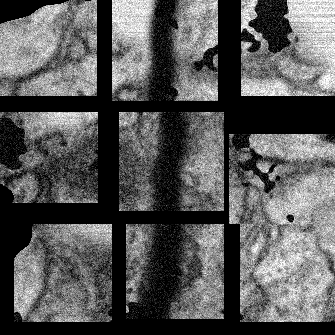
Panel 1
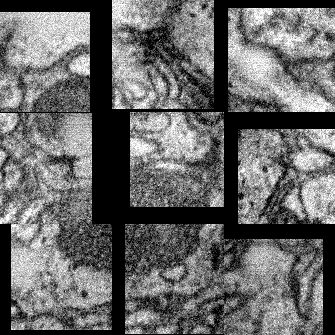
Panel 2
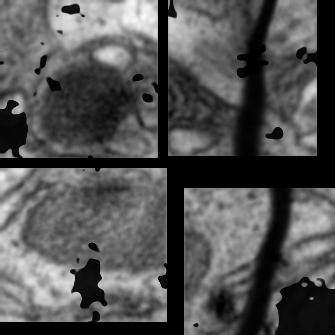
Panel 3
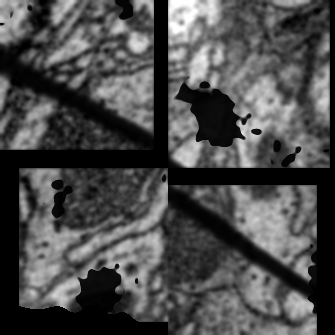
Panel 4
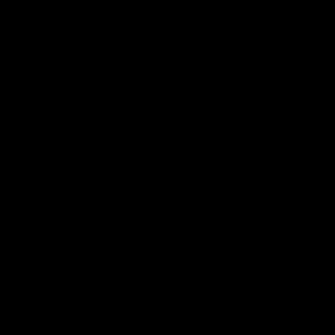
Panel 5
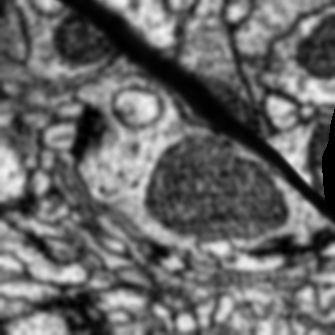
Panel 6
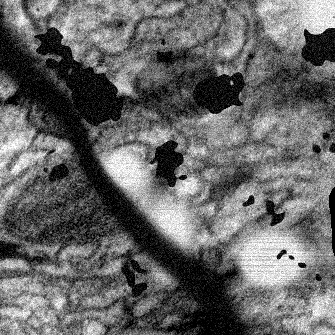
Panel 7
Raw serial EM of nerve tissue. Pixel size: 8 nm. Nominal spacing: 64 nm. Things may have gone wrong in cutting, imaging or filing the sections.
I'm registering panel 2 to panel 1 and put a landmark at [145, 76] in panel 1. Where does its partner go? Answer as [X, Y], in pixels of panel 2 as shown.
[148, 21]

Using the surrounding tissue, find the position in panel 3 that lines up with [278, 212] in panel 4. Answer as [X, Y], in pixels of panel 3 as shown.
[186, 26]

